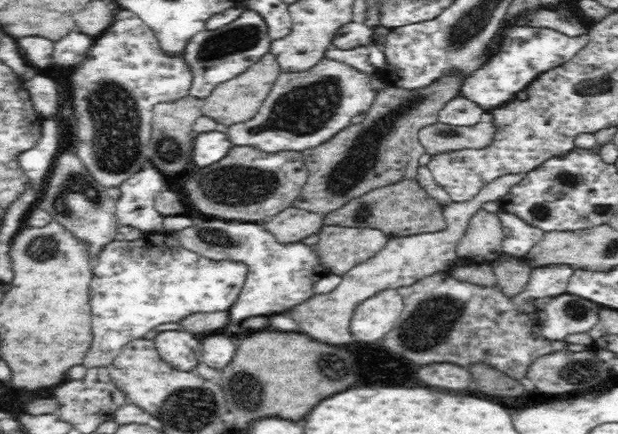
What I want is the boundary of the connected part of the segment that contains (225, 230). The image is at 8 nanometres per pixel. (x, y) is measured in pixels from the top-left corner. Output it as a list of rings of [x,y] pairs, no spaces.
[[[195,219],[191,227],[177,231],[181,246],[201,254],[213,261],[235,261],[246,265],[246,278],[239,297],[228,311],[229,323],[223,333],[231,333],[231,325],[239,325],[247,317],[281,313],[305,299],[315,291],[313,287],[319,279],[330,274],[329,266],[321,260],[320,251],[314,244],[306,241],[279,243],[277,238],[255,223],[240,221],[201,221]]]

